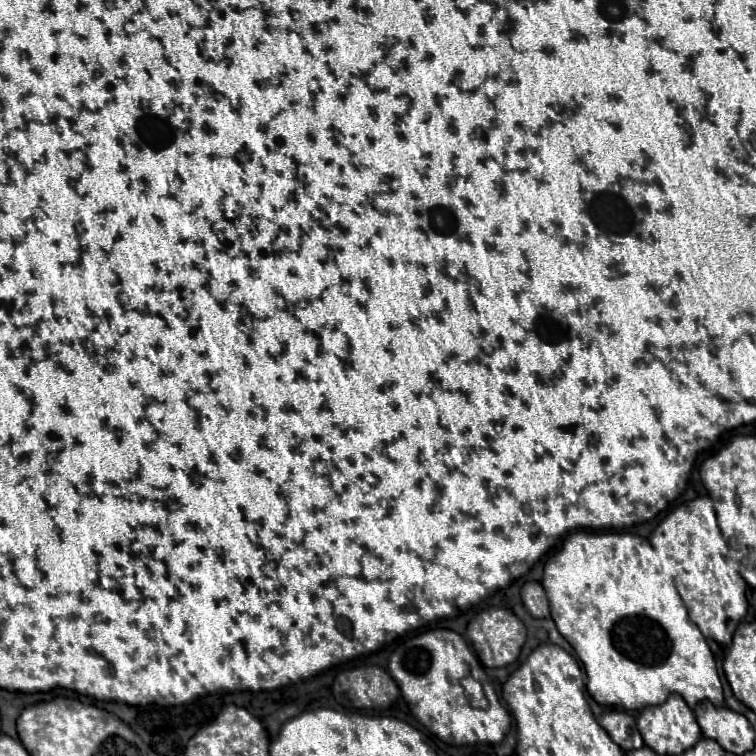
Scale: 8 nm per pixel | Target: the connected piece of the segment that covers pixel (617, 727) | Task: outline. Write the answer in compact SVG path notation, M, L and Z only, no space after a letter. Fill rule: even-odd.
M618 709L606 711L600 715L598 723L606 729L606 733L612 737L612 741L616 745L620 745L624 751L644 747L644 741L636 727L636 719L630 713L618 711Z

